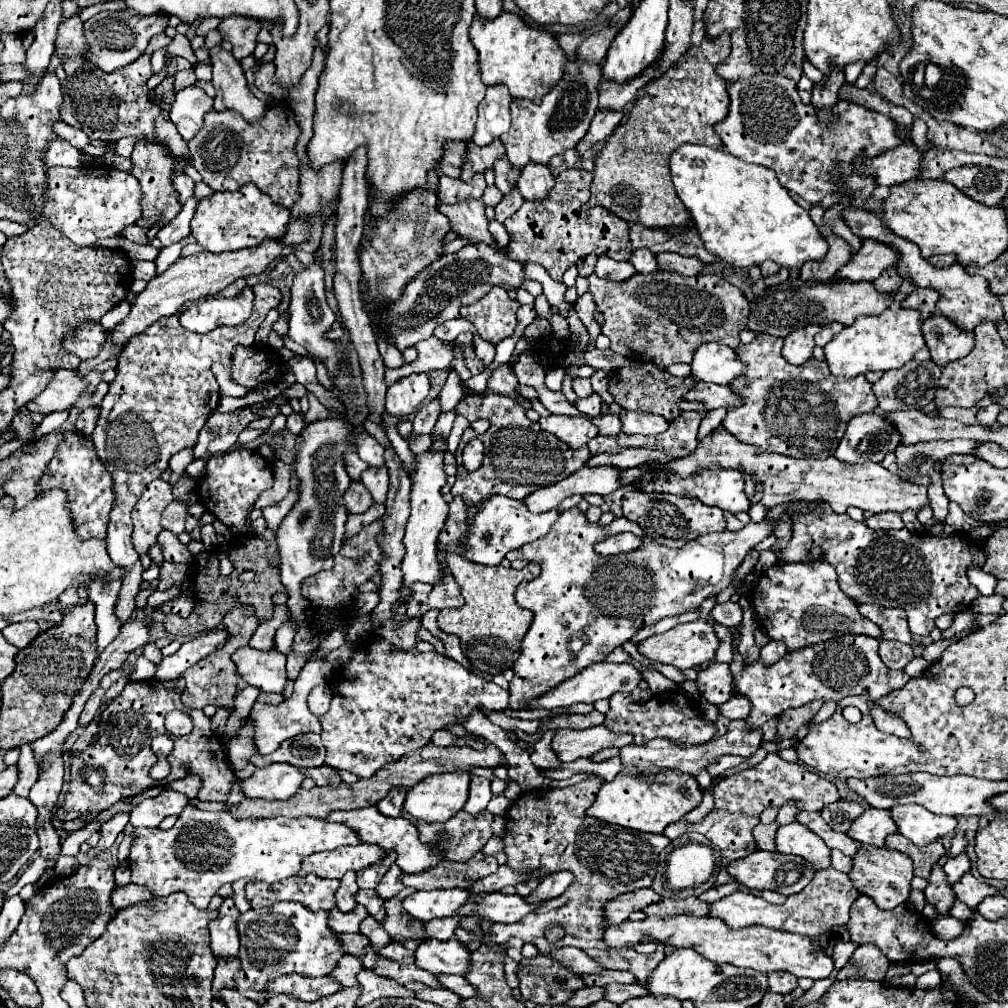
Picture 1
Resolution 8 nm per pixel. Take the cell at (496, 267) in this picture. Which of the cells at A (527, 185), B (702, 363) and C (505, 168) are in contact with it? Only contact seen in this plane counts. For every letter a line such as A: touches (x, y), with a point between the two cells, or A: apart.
A: apart
B: apart
C: apart

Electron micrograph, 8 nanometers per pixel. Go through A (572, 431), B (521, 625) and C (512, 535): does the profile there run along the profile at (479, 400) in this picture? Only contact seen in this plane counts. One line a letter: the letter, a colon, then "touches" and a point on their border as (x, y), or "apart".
A: touches (553, 434)
B: touches (463, 500)
C: touches (498, 494)

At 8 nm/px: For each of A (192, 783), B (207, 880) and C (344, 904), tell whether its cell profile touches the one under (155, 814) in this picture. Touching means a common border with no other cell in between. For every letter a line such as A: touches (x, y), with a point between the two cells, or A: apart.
A: touches (179, 791)
B: touches (146, 827)
C: apart

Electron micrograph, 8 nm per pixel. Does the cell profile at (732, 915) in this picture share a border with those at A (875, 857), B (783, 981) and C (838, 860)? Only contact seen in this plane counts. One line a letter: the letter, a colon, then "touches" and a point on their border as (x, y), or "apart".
A: touches (852, 883)
B: apart
C: touches (837, 870)

